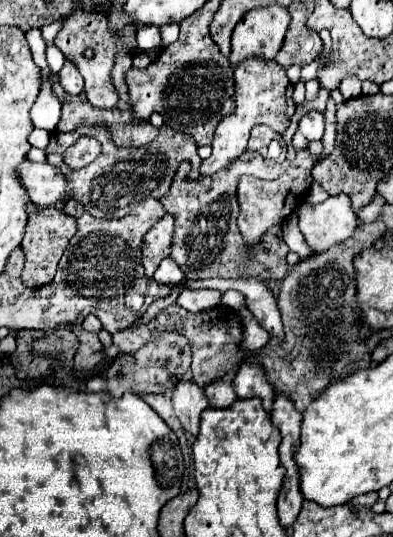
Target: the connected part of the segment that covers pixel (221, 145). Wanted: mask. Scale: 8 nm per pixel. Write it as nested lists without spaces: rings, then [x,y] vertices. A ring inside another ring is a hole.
[[[249,57],[235,67],[235,97],[237,109],[219,121],[213,141],[211,141],[211,157],[201,163],[201,175],[213,175],[225,169],[233,159],[237,159],[249,139],[249,131],[255,125],[267,125],[277,133],[283,133],[289,126],[290,117],[295,113],[296,104],[293,101],[293,86],[289,83],[285,69],[277,65],[273,59],[265,57]]]

